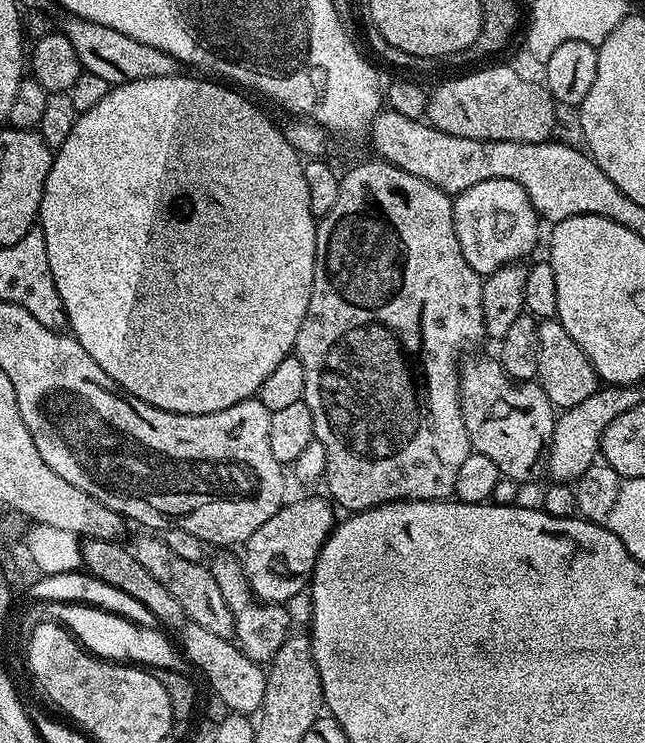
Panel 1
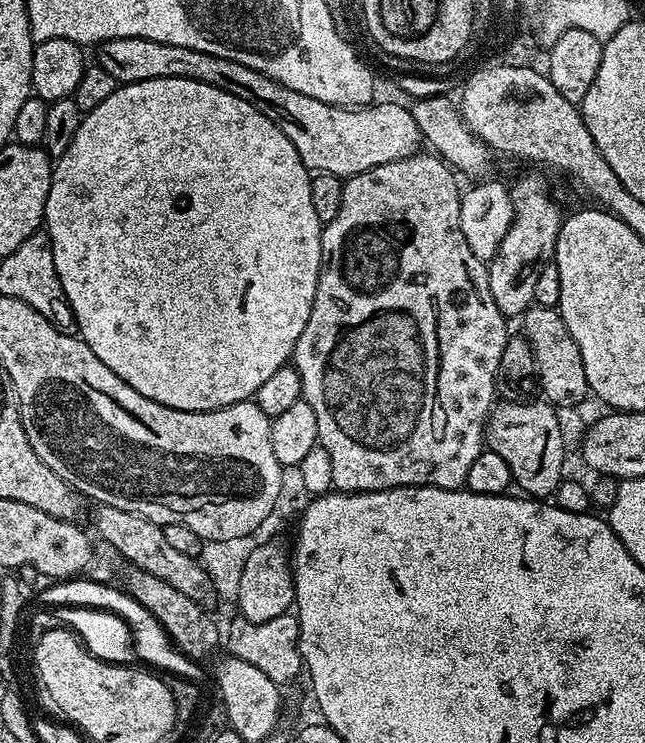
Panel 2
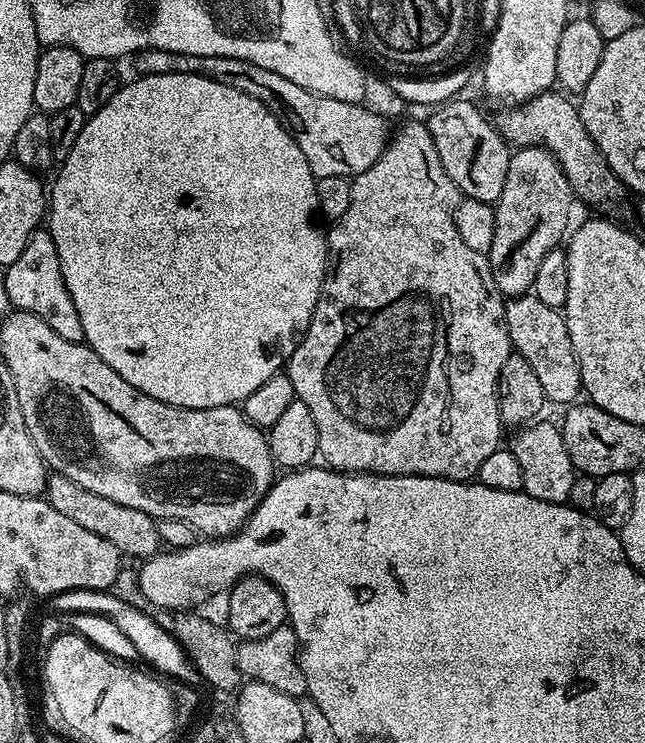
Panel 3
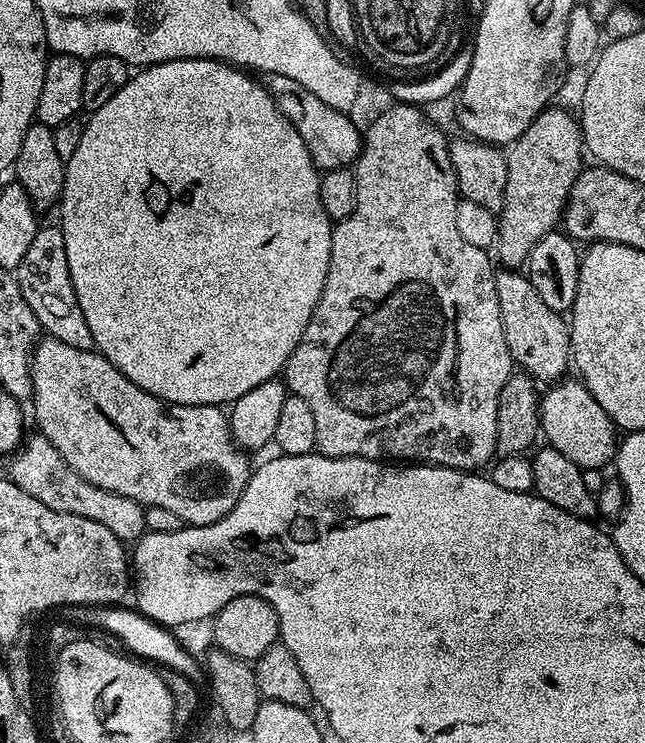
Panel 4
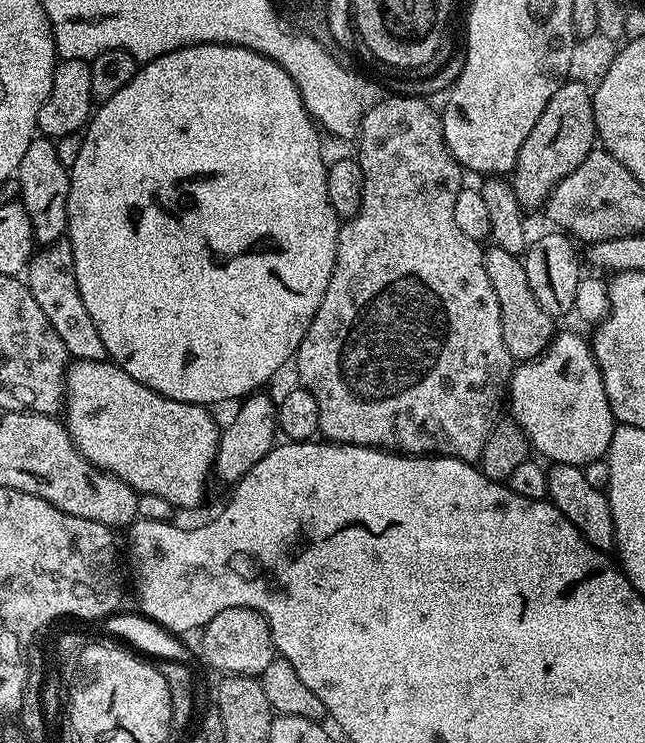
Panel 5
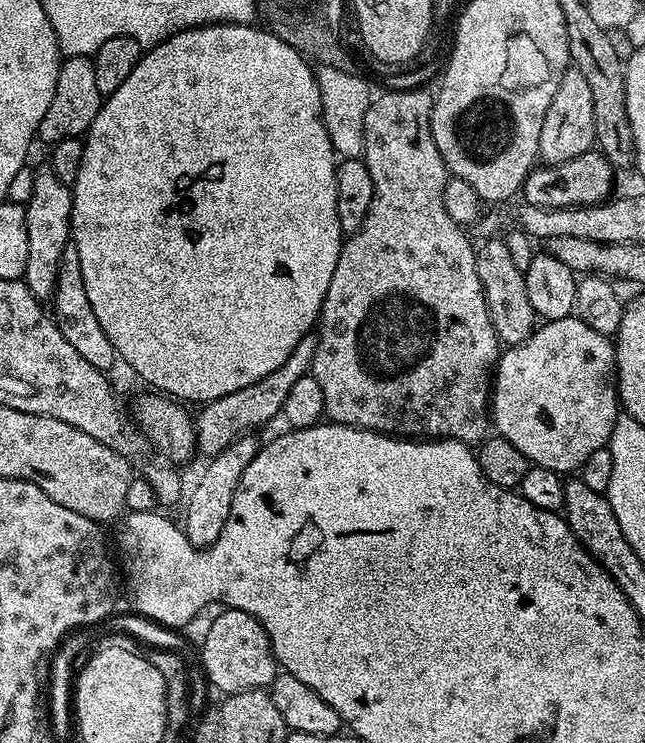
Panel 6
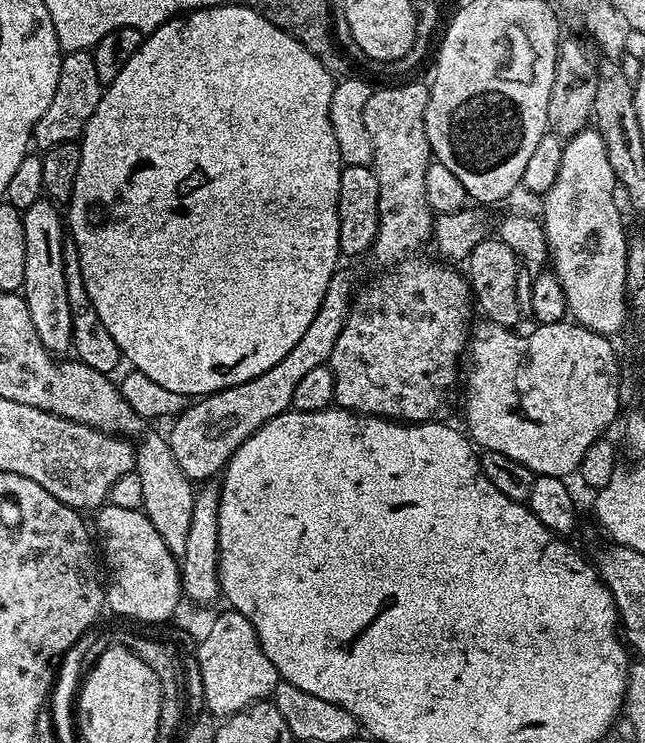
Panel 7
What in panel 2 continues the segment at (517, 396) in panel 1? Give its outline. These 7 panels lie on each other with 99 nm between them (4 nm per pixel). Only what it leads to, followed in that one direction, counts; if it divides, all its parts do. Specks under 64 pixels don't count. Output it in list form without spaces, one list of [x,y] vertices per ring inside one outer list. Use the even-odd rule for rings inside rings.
[[[528,398],[493,403],[488,421],[484,424],[484,443],[487,451],[500,455],[506,466],[510,466],[512,483],[525,497],[548,498],[566,476],[564,432],[556,417],[557,409],[547,402],[537,400]]]

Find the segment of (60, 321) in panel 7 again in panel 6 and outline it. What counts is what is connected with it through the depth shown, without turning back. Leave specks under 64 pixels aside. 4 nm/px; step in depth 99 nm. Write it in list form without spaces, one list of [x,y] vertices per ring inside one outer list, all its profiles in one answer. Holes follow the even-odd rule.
[[[51,170],[37,171],[34,178],[34,188],[30,193],[28,203],[24,205],[24,213],[26,214],[28,257],[26,257],[26,270],[22,279],[36,300],[48,302],[56,293],[62,250],[66,250],[70,240],[72,230],[71,187],[63,184]]]

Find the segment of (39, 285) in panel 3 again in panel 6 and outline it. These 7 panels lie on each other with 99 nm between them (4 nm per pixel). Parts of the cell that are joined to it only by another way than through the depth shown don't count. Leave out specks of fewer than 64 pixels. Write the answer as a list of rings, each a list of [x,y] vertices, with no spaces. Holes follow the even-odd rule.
[[[71,242],[66,246],[66,250],[62,250],[62,262],[58,270],[56,293],[50,301],[50,312],[58,330],[62,330],[62,338],[66,338],[66,342],[70,342],[74,350],[78,350],[78,355],[100,372],[111,373],[111,368],[118,364],[114,342],[106,338],[106,330],[102,330],[98,318],[94,318],[90,298],[86,298],[86,282],[82,282],[82,262],[78,262],[78,250]]]

